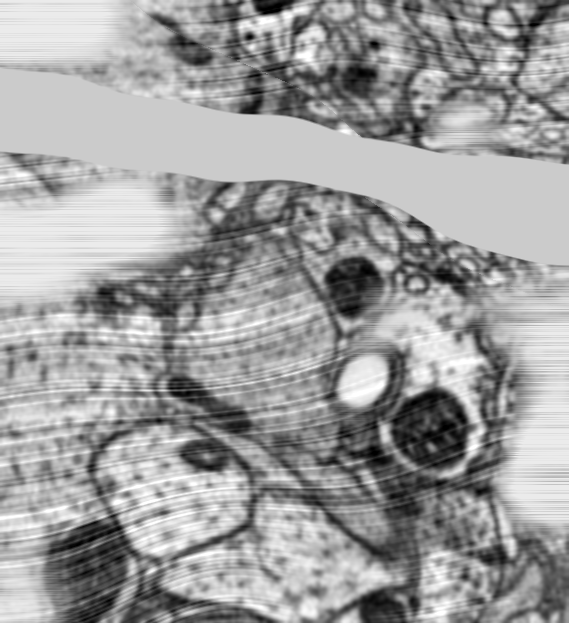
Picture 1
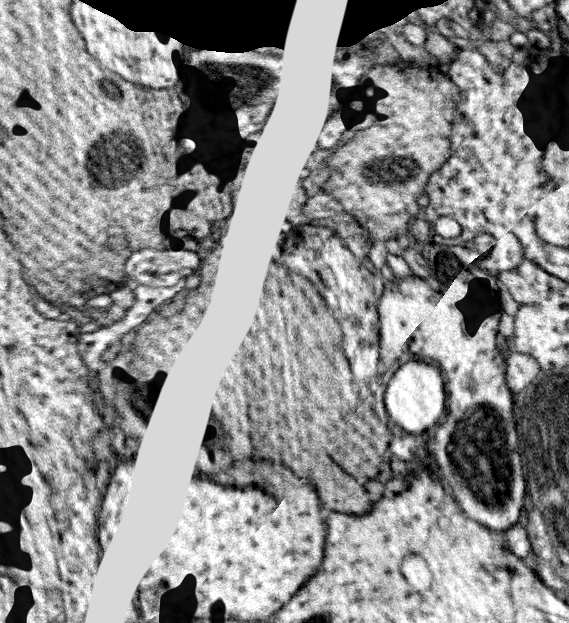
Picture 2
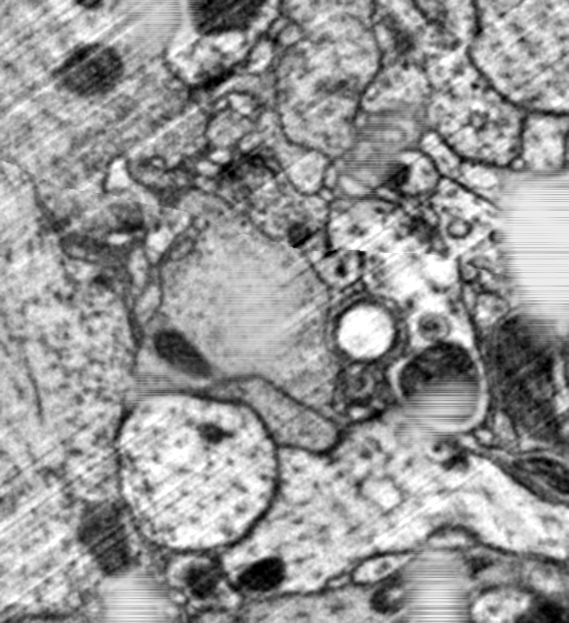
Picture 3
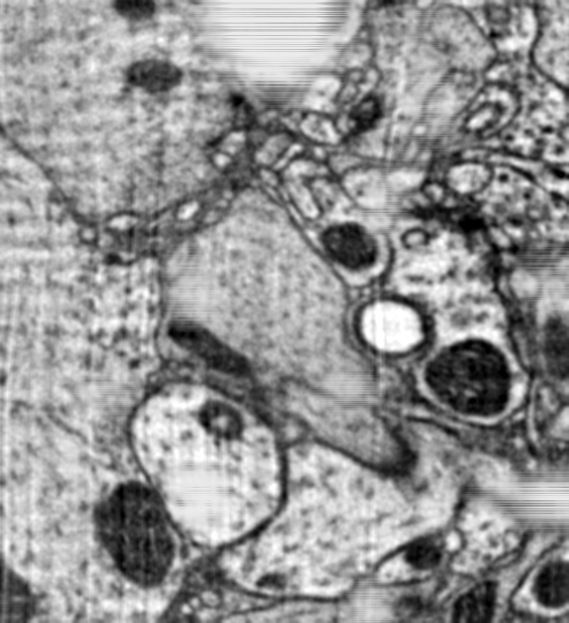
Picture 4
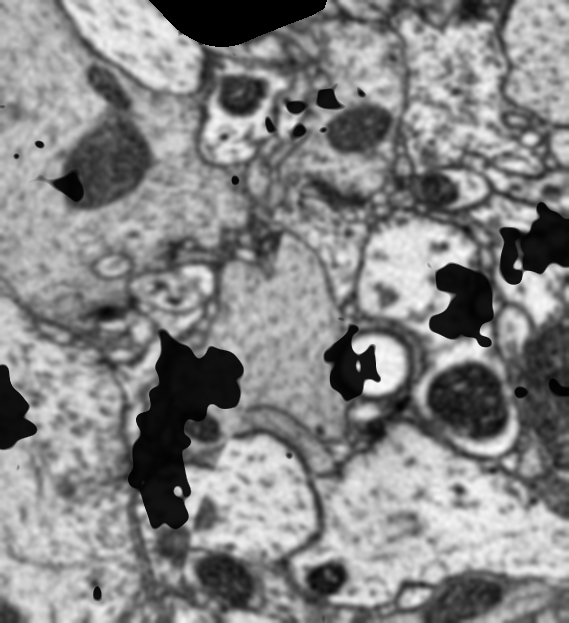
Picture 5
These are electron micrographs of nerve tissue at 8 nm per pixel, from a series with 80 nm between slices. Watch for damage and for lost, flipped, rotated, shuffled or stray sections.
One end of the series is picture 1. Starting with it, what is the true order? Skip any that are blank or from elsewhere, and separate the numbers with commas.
1, 4, 3, 2, 5

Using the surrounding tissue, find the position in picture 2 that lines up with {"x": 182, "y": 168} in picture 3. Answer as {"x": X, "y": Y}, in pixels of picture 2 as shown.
{"x": 208, "y": 234}

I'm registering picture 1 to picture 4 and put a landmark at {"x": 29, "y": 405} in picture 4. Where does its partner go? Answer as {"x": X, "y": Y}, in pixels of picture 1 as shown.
{"x": 3, "y": 431}

